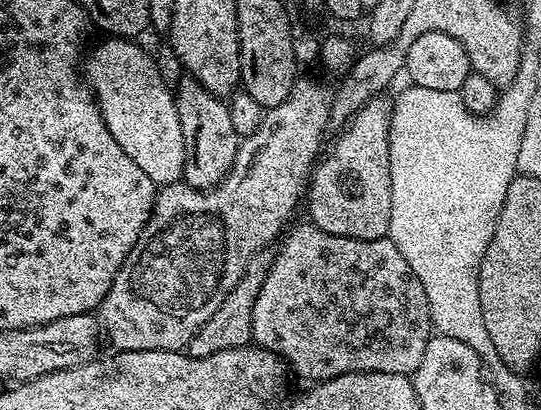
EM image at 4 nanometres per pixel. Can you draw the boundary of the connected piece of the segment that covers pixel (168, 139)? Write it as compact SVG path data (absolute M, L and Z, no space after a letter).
M109 36L83 62L83 74L91 87L103 120L115 136L115 144L151 176L158 187L182 181L185 166L183 131L171 86L165 83L153 58L136 41Z

